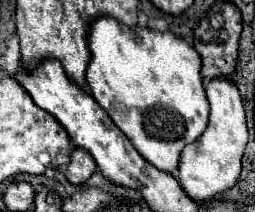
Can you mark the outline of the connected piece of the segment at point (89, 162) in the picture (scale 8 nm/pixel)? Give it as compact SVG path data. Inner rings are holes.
M76 148L72 152L72 158L70 158L70 164L66 166L66 180L72 184L72 186L82 186L92 174L96 172L96 162L94 158L82 150L82 148Z

